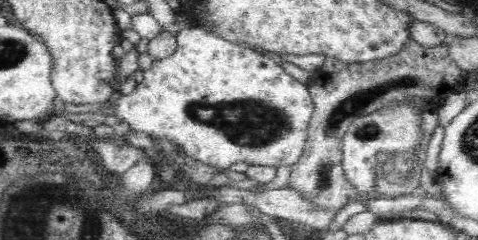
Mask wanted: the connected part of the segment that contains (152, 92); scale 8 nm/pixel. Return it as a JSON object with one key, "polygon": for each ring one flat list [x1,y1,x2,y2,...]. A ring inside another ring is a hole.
{"polygon":[[191,26,180,30,177,34,176,52,172,56,168,56,168,58,155,61,147,71,144,71,143,80,137,84,129,95,117,93,112,104,110,104,110,108,108,108,112,111,112,114,124,122,128,122,133,130,146,132,151,136,152,140,160,139,163,142,166,140,170,143,175,142,182,148,184,154,210,166,229,168,230,164,236,164,236,162,248,162,252,166,258,164,258,166,280,168,280,166,298,164,300,157,306,152,308,126,311,125,311,116,315,112,315,106,308,93,307,84,302,84,294,79,284,71,282,65,278,65,272,58,258,54,255,50,246,49,242,45,224,41,224,39,216,37,216,35,204,33,202,29]]}

